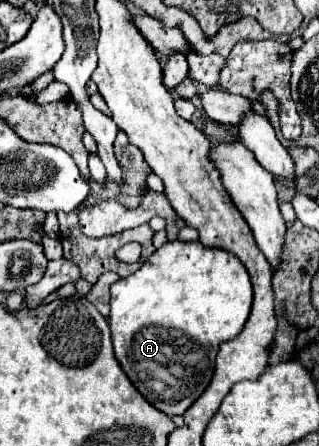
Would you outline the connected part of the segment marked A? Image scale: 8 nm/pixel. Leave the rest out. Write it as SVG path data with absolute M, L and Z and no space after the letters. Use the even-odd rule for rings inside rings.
M169 241L163 247L159 247L147 261L145 265L135 271L133 275L129 275L127 279L119 279L117 283L111 285L111 313L109 313L109 329L111 329L111 341L113 341L113 351L115 351L115 359L119 361L121 369L125 371L125 375L131 379L131 383L137 387L137 391L159 411L163 411L165 415L173 417L173 415L183 415L207 389L211 377L213 377L213 367L215 367L215 355L219 351L219 345L223 341L229 341L233 337L239 335L239 331L243 329L247 317L249 317L249 309L251 309L251 301L253 301L253 289L251 289L251 281L249 281L249 273L245 269L245 265L229 251L217 249L217 247L203 247L199 241L191 241L191 243L183 243L183 241Z

